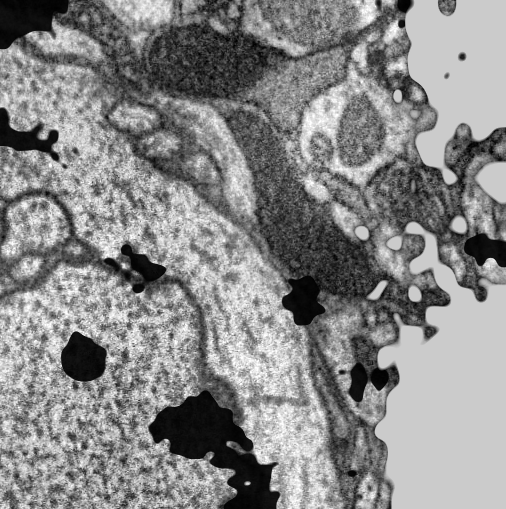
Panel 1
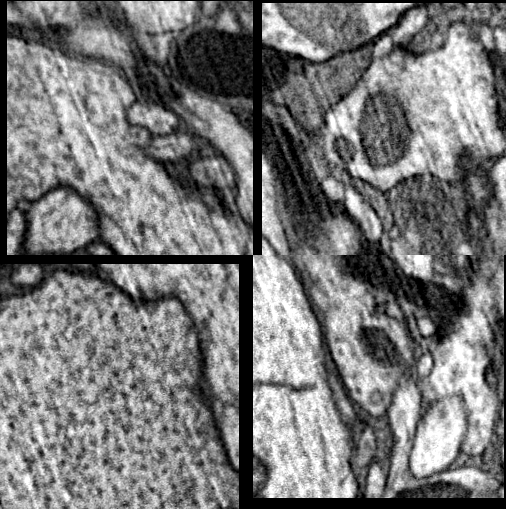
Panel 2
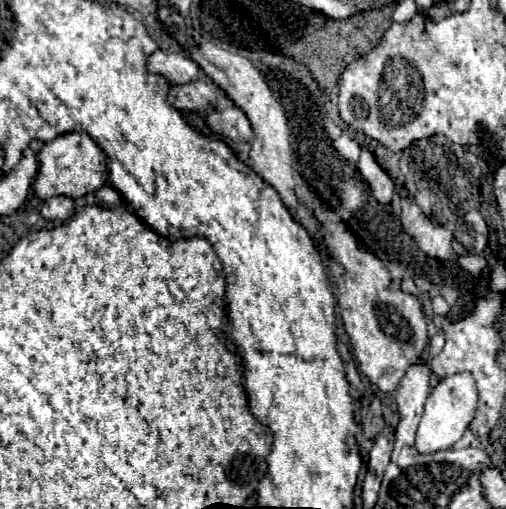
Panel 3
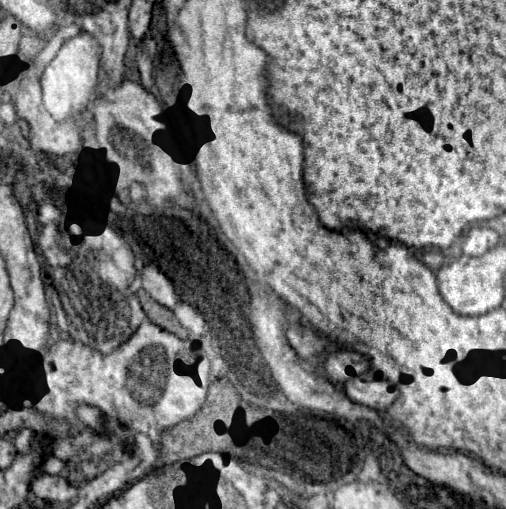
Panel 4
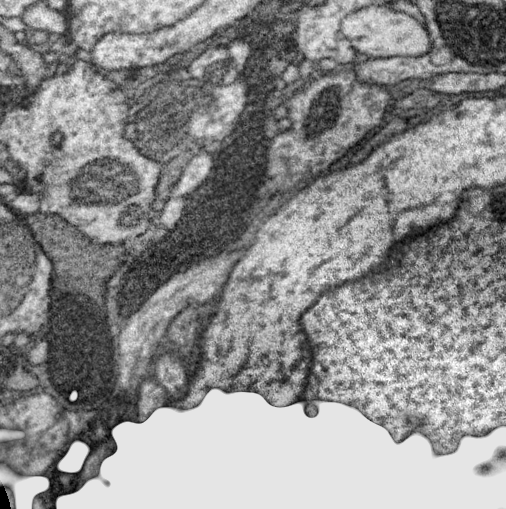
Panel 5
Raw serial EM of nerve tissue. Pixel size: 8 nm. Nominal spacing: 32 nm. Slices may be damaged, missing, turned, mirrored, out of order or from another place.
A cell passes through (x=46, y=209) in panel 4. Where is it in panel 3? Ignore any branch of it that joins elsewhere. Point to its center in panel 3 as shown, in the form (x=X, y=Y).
(x=476, y=266)

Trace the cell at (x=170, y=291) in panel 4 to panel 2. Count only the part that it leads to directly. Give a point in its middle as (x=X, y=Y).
(x=370, y=224)

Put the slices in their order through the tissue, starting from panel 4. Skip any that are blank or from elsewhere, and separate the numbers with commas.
4, 1, 5, 3, 2

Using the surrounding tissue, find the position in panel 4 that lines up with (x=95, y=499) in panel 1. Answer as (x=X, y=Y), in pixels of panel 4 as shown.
(x=411, y=10)

